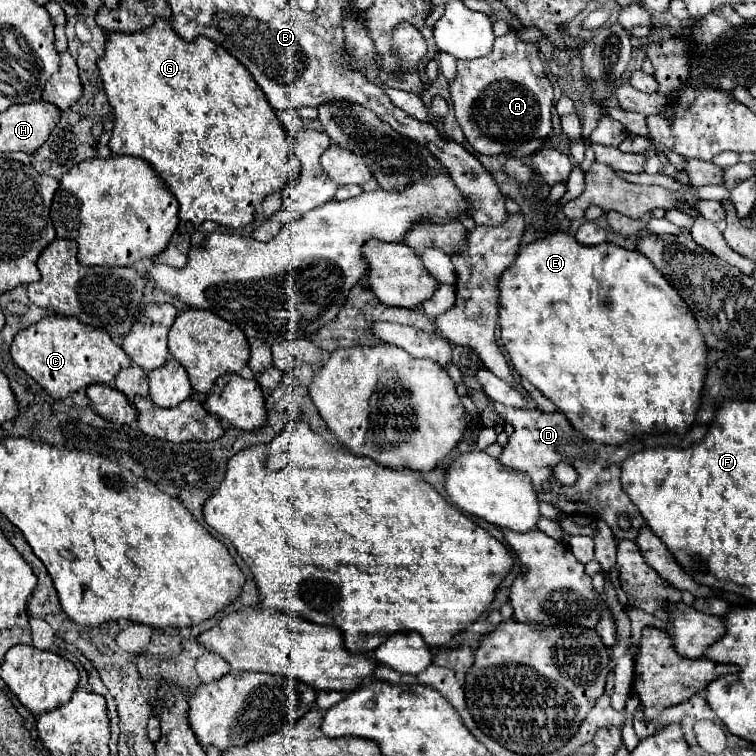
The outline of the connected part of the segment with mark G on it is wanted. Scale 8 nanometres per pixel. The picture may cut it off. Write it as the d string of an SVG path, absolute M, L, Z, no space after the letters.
M156 19L150 27L136 31L136 33L120 33L120 31L108 33L106 45L104 45L104 55L102 55L102 59L98 59L96 65L100 71L100 79L104 83L104 93L108 97L108 103L112 105L112 113L114 113L114 129L112 129L112 139L108 143L108 147L116 155L136 155L136 157L142 157L144 161L148 161L156 169L156 173L166 181L168 189L174 193L174 197L180 205L182 221L190 221L198 227L206 219L210 219L214 223L226 225L226 227L242 229L252 221L256 207L262 203L262 199L268 193L282 191L282 187L286 187L286 183L290 183L294 177L298 177L300 163L298 163L298 157L294 155L290 137L286 135L282 123L274 115L274 109L266 103L262 89L254 83L254 79L250 79L246 67L242 67L242 63L238 63L238 59L234 59L224 47L220 47L212 39L198 37L188 43L182 37L178 37L178 33L172 29L168 19Z

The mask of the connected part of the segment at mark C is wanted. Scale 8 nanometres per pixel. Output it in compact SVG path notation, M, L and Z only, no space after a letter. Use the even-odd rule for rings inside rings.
M48 315L38 323L18 331L10 345L10 355L18 367L22 367L36 383L40 383L54 399L64 399L92 383L106 385L130 365L130 357L112 341L106 331L82 325L74 317L58 315Z

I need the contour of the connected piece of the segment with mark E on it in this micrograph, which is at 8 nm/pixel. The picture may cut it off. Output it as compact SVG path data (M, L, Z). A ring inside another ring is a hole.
M558 231L546 239L536 239L528 245L522 245L514 263L500 275L498 279L498 291L500 291L500 333L502 343L512 359L514 369L520 373L520 377L528 379L538 391L542 391L568 419L578 427L588 439L600 441L600 443L622 443L630 437L642 435L642 433L664 433L664 431L686 431L692 421L694 413L700 403L700 391L702 391L702 379L706 375L706 343L702 339L702 333L698 331L698 323L694 315L690 315L690 309L682 303L682 297L666 283L666 279L656 271L656 267L636 251L628 251L624 247L618 247L614 243L604 243L596 247L580 245L572 235ZM600 271L602 271L602 295L606 297L606 303L614 313L596 313L596 285L600 287Z

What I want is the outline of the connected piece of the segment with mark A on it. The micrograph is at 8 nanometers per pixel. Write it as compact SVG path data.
M510 29L504 37L496 37L492 51L480 59L458 61L458 75L450 85L450 97L454 103L456 119L478 153L500 155L508 153L532 139L544 139L550 135L550 111L552 111L552 83L544 73L538 43L522 41L516 29Z

